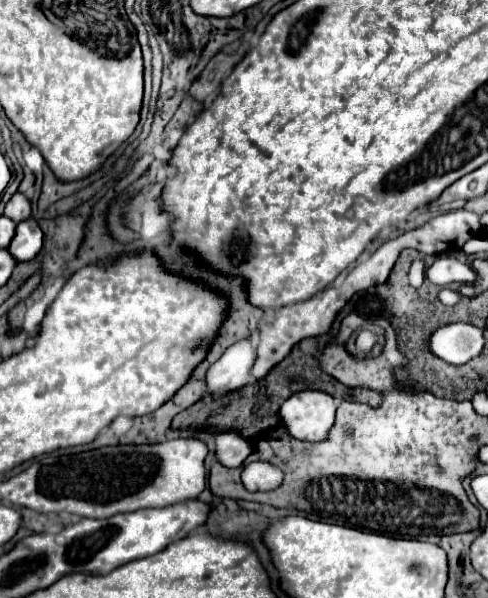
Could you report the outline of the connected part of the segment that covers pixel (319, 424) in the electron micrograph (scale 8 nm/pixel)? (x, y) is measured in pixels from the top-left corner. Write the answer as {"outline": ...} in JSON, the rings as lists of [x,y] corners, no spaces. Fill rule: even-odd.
{"outline":[[[305,389],[293,393],[281,405],[281,419],[293,437],[323,441],[335,421],[335,409],[337,401],[329,393]]]}

